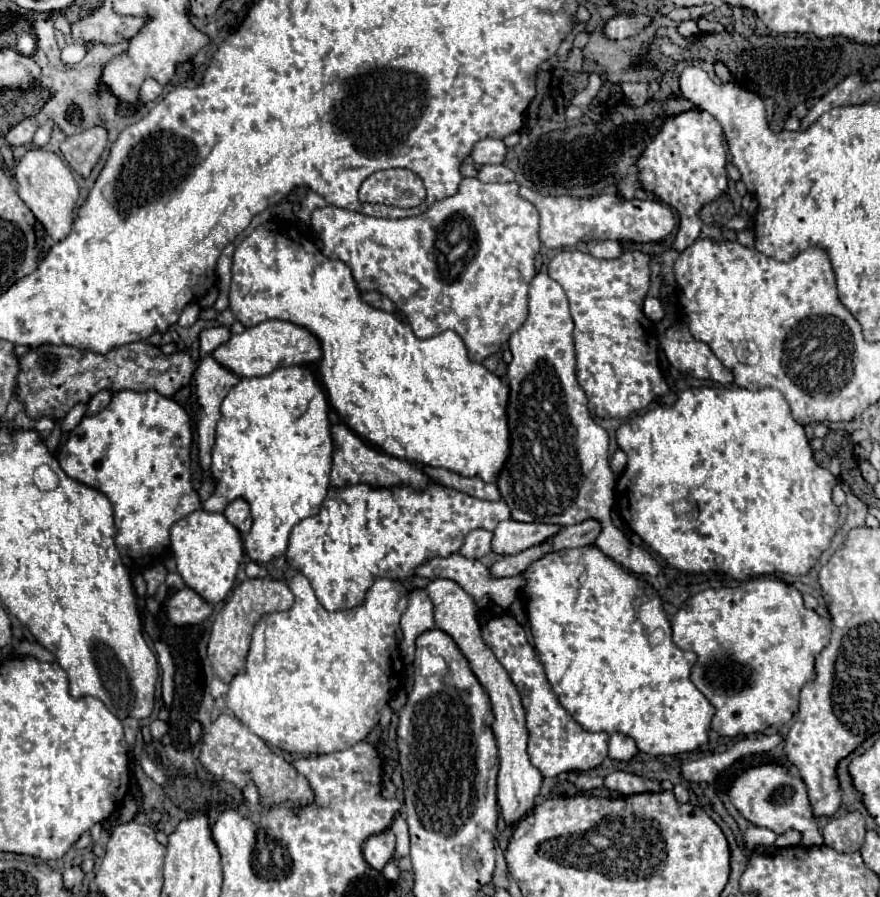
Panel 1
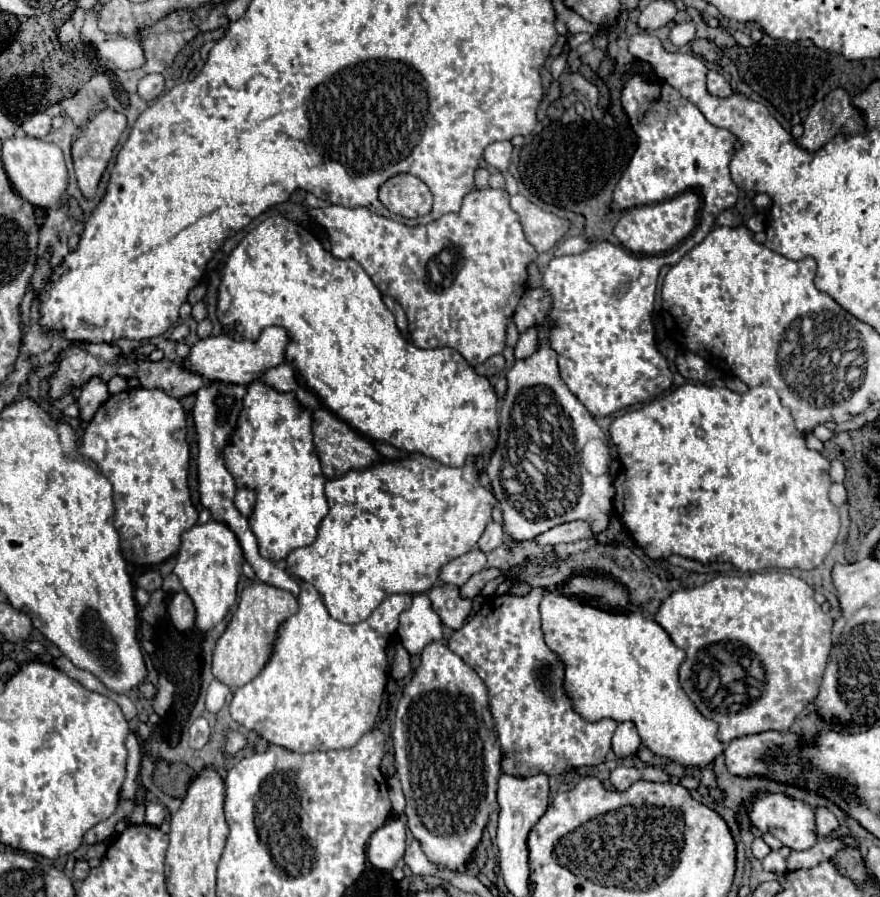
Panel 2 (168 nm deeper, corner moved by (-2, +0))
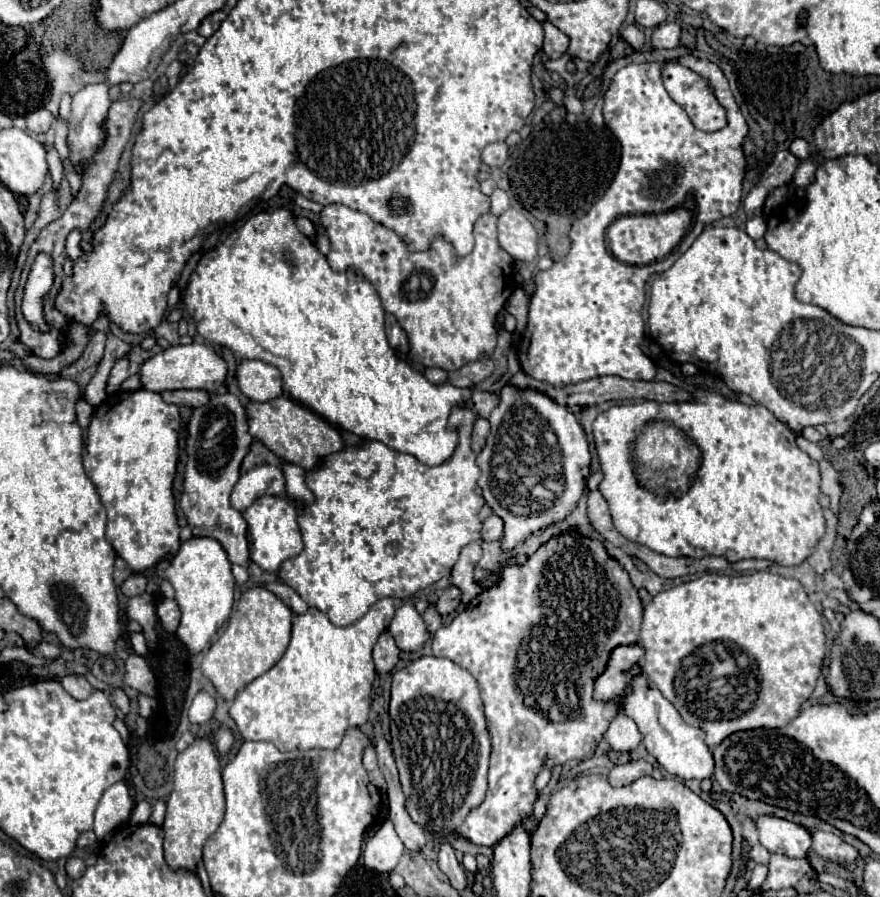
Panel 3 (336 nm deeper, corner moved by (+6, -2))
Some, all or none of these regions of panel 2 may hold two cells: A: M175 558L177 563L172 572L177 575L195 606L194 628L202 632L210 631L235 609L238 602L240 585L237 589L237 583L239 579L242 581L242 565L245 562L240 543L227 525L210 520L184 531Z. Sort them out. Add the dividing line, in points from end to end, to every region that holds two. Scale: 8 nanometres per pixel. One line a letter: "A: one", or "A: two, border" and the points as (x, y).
A: one

